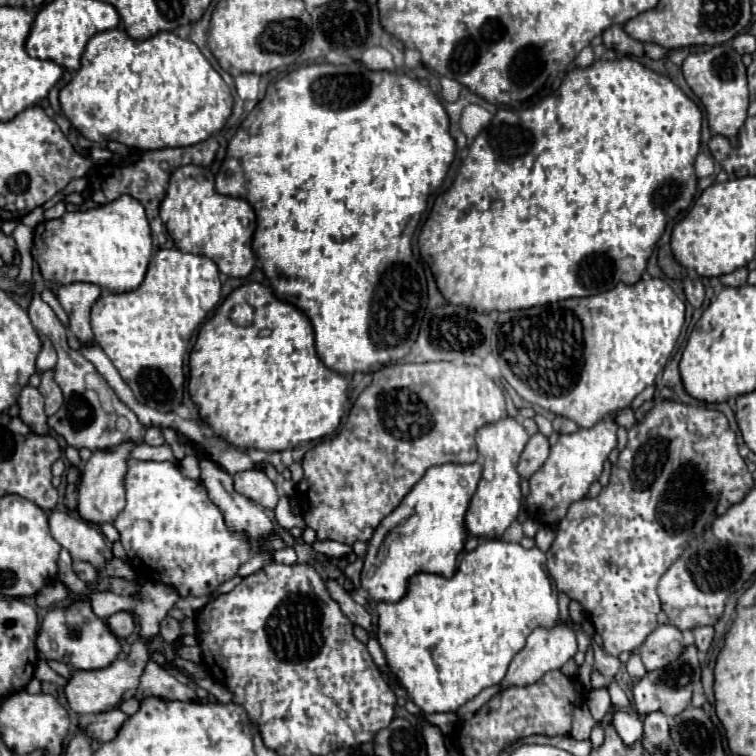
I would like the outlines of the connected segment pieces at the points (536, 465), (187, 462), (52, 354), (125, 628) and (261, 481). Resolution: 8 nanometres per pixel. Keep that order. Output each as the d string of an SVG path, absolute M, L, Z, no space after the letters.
M535 434L531 436L531 440L527 442L521 460L519 460L519 476L521 478L531 478L547 460L549 456L549 442L543 434Z
M186 456L181 462L180 467L182 473L193 480L200 477L199 459L195 456Z
M43 338L43 350L41 350L39 358L37 358L37 368L41 372L45 372L45 370L53 370L55 364L57 364L57 352L55 352L53 344L47 338Z
M117 612L113 616L107 618L107 626L109 630L121 640L121 638L127 638L135 632L135 624L133 624L133 616L127 614L127 612Z
M245 470L241 474L235 474L233 482L235 482L235 490L239 494L247 496L249 500L253 500L265 508L275 508L279 502L275 484L261 470Z

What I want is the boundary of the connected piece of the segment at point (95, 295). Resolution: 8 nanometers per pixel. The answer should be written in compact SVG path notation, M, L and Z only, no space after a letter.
M77 282L77 284L61 286L57 296L59 296L63 310L69 316L69 330L77 336L77 340L83 346L91 346L93 332L89 326L89 318L91 318L93 304L101 298L101 288L93 284Z

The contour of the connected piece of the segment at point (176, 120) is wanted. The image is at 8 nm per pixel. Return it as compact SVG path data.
M125 30L95 34L81 58L81 70L59 92L61 110L67 120L91 142L121 142L133 150L163 150L193 146L219 132L231 116L233 98L219 72L201 54L197 44L173 32L161 32L147 40L135 40Z

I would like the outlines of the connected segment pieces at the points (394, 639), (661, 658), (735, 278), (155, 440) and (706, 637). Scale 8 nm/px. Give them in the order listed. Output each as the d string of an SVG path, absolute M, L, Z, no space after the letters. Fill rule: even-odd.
M485 540L461 558L455 576L443 578L421 572L409 578L407 594L399 602L377 602L377 640L385 660L399 686L407 690L409 698L423 712L457 712L459 706L475 698L483 688L499 684L505 678L509 662L537 626L557 624L557 592L545 562L547 558L537 546L525 550L513 542Z
M673 624L657 626L639 646L639 656L647 668L647 672L663 668L677 660L685 650L683 632Z
M739 268L739 270L735 270L735 272L731 272L731 274L725 274L725 276L721 276L719 280L725 284L725 286L743 286L745 282L747 282L747 268Z
M149 428L149 430L145 430L143 442L147 442L149 446L161 446L161 444L165 444L165 438L163 438L163 432L161 430Z
M697 626L691 630L693 638L695 638L695 646L703 652L707 652L707 648L713 642L713 626Z

